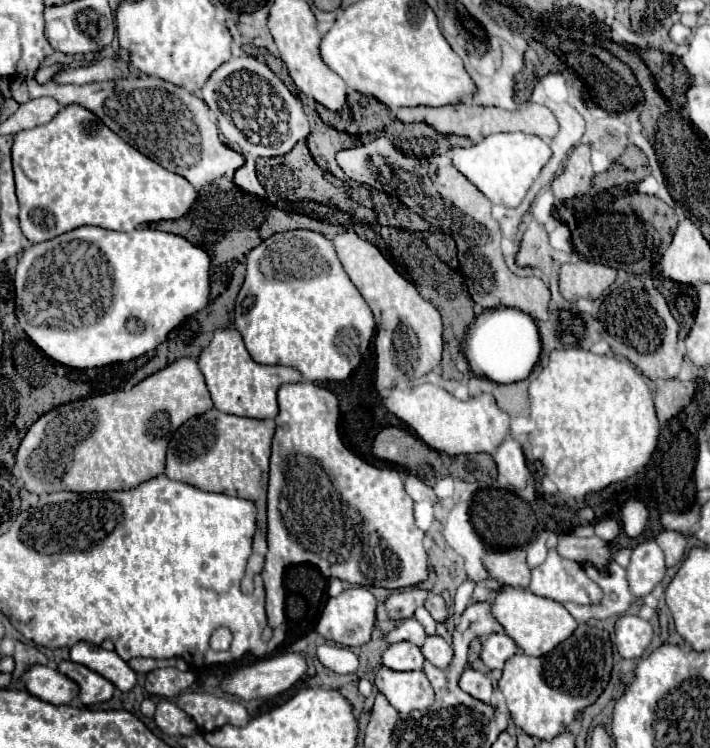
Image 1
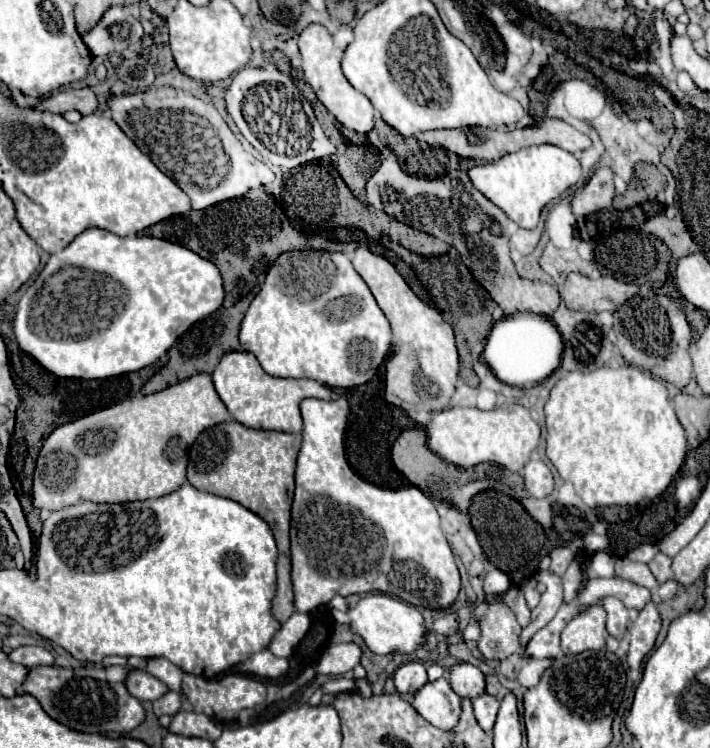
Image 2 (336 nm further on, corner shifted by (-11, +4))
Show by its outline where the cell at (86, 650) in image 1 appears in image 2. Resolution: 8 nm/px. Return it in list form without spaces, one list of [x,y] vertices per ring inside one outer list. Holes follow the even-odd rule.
[[[132,670],[132,674],[126,680],[126,686],[128,686],[128,692],[140,702],[146,702],[146,700],[154,702],[168,692],[168,686],[164,682],[160,682],[158,678],[150,676],[144,670]]]

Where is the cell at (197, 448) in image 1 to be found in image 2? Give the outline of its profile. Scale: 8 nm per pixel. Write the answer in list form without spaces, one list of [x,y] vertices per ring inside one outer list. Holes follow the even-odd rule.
[[[224,422],[204,430],[190,448],[188,482],[204,492],[236,500],[258,514],[274,532],[278,544],[278,588],[272,602],[274,618],[284,624],[294,612],[290,578],[290,508],[294,498],[294,470],[302,444],[300,434],[252,430],[240,422]]]

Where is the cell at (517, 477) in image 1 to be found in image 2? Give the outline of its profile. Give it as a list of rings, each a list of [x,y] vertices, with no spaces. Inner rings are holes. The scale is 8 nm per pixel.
[[[534,458],[530,460],[524,470],[522,470],[524,482],[526,482],[526,490],[530,492],[530,496],[534,498],[546,498],[552,494],[554,490],[554,480],[552,480],[552,472],[548,470],[548,466]]]

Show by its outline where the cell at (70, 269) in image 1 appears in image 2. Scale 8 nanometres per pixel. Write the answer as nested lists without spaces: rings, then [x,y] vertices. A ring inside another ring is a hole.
[[[90,228],[90,230],[84,230],[80,236],[76,236],[74,242],[68,244],[64,250],[52,254],[48,264],[40,272],[40,276],[24,292],[24,296],[18,302],[18,312],[16,312],[16,318],[14,318],[14,336],[16,336],[16,342],[20,344],[20,348],[26,354],[30,354],[40,366],[44,366],[48,372],[52,372],[58,378],[104,380],[104,378],[112,378],[112,376],[120,376],[120,374],[128,374],[128,372],[138,372],[138,370],[154,364],[156,360],[160,360],[170,350],[170,346],[178,340],[178,336],[182,336],[200,318],[216,312],[222,306],[222,300],[224,300],[224,288],[222,288],[222,276],[220,276],[218,268],[212,262],[194,254],[192,250],[188,250],[180,244],[172,244],[172,242],[166,242],[166,240],[160,240],[160,238],[152,238],[152,236],[120,238],[120,236],[116,236],[108,230]]]

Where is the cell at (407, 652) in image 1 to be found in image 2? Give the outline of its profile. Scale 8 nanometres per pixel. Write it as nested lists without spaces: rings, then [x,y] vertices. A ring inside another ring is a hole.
[[[408,662],[402,664],[394,674],[394,684],[398,694],[412,696],[426,684],[426,668],[422,662]]]

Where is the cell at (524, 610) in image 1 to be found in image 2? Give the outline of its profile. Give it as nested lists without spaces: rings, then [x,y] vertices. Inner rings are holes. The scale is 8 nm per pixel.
[[[590,606],[582,614],[574,616],[562,630],[562,652],[580,654],[586,650],[602,650],[606,646],[606,610],[602,606]]]

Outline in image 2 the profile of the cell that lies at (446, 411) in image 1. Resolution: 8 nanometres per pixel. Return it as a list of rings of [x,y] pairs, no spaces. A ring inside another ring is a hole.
[[[508,404],[490,412],[478,408],[448,408],[440,414],[432,414],[426,432],[430,450],[458,468],[494,462],[512,472],[520,472],[540,442],[540,426],[522,404]]]

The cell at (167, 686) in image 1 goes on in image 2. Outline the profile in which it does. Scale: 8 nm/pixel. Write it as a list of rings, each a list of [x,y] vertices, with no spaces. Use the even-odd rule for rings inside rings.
[[[168,692],[168,694],[164,694],[160,700],[156,700],[154,702],[154,714],[156,716],[164,716],[164,714],[168,714],[168,716],[174,716],[178,710],[180,710],[180,694],[176,694],[176,692]]]

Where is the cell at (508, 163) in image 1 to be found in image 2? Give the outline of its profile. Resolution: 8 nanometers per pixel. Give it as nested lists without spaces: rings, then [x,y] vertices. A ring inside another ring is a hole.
[[[550,144],[524,148],[514,154],[506,154],[496,162],[480,164],[468,170],[474,188],[480,190],[492,204],[496,204],[510,220],[526,230],[534,230],[538,226],[542,208],[564,194],[570,186],[574,186],[580,180],[580,174],[580,162],[570,152]]]

